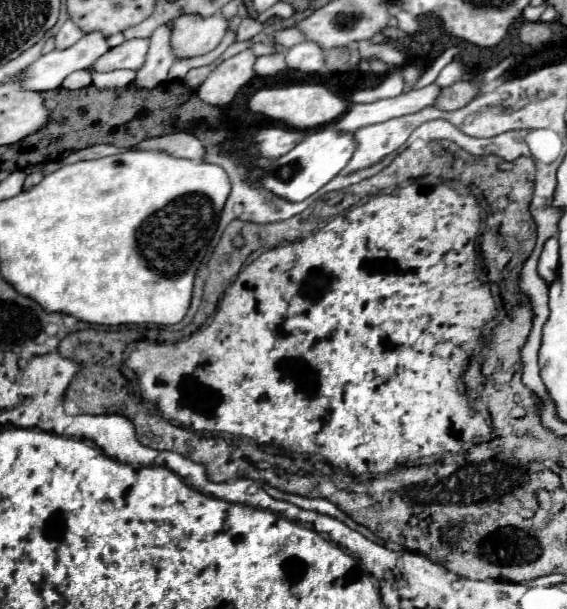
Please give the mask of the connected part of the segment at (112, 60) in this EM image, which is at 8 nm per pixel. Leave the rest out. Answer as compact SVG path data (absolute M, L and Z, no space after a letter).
M130 39L118 47L110 47L100 59L88 67L88 71L114 71L114 69L132 69L138 71L144 63L148 51L148 39Z

